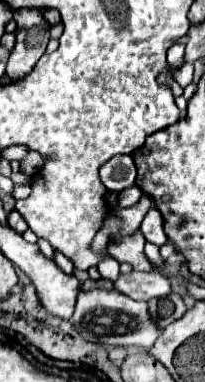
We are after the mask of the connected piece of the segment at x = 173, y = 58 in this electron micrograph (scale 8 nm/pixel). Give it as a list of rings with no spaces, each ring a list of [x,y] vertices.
[[[174,44],[168,50],[168,64],[170,66],[180,66],[184,60],[184,44]]]

